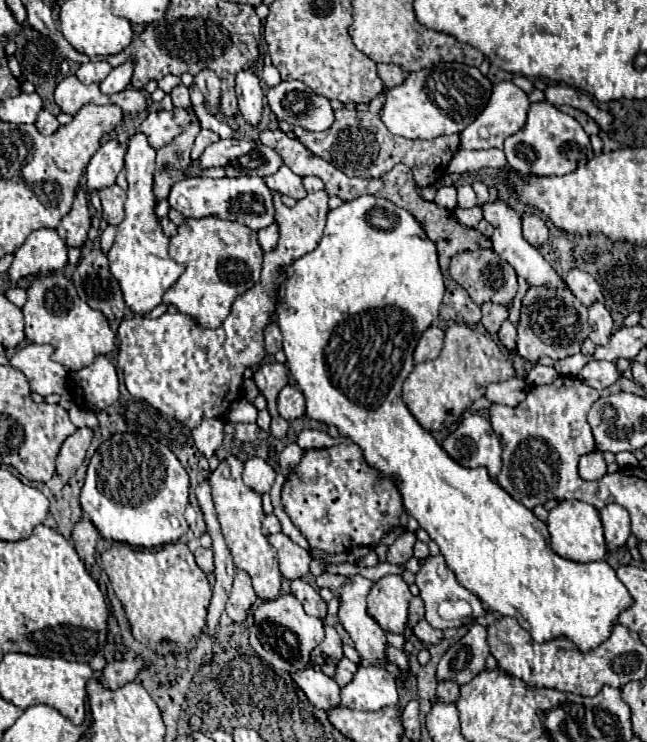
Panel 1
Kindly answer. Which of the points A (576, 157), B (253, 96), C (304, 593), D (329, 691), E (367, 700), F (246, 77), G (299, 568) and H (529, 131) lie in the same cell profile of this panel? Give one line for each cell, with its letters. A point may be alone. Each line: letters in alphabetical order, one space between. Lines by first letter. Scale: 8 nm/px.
A H
B F
C
D
E
G

